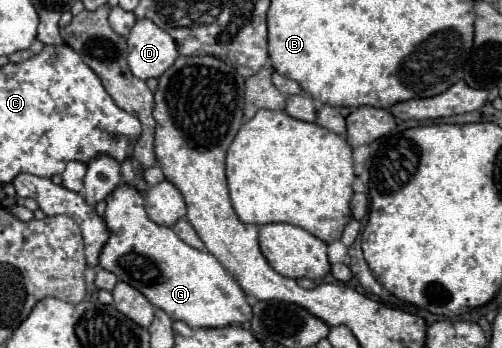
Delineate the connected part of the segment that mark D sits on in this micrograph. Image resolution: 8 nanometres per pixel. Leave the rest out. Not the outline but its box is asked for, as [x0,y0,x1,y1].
[127,20,179,80]

